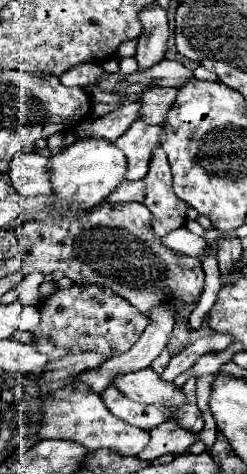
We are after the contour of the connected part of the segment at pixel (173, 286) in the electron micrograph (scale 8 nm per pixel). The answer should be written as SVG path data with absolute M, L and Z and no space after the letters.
M104 202L82 218L64 218L64 220L52 220L44 224L26 222L16 230L16 234L24 248L24 252L18 256L22 260L20 272L24 276L32 272L42 272L42 274L64 272L64 276L68 276L74 284L80 286L98 284L102 288L110 288L114 294L122 296L132 306L136 306L142 314L150 314L150 310L160 304L170 304L176 308L176 312L180 312L184 310L186 304L194 304L202 294L204 272L200 260L166 248L160 236L154 236L150 228L150 210L138 202L124 202L124 204Z

